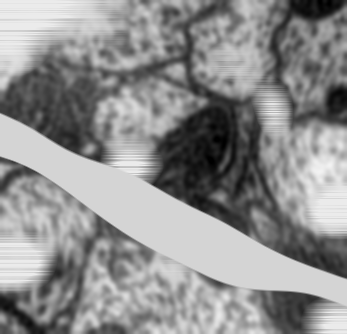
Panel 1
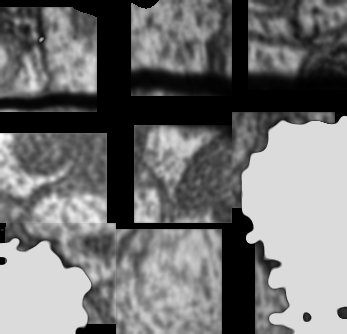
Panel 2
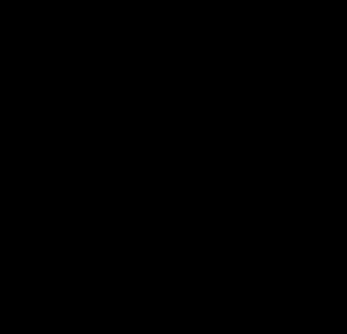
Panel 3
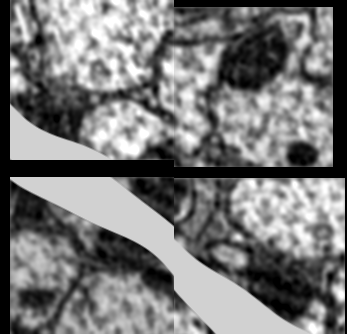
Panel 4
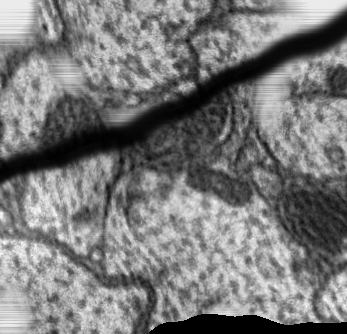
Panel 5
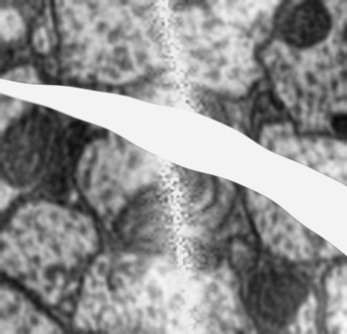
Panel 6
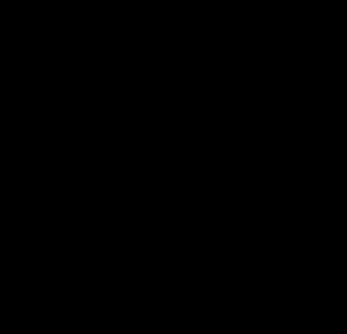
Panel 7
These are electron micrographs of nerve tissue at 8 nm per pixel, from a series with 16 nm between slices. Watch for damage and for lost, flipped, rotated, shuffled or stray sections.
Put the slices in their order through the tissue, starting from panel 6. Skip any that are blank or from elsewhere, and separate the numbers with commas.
6, 1, 5, 2, 4

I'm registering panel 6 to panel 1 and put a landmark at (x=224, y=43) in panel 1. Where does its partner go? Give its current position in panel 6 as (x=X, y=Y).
(x=201, y=38)

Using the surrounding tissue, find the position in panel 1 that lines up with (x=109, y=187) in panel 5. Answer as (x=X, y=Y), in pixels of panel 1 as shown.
(x=89, y=240)

